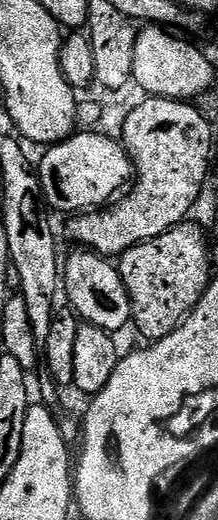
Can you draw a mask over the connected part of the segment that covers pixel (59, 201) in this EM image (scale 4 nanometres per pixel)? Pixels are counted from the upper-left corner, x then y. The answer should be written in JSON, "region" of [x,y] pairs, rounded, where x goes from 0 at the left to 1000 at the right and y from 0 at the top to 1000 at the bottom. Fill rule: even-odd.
{"region":[[[367,250],[280,269],[275,275],[234,279],[220,292],[174,312],[174,337],[188,350],[188,365],[202,387],[225,402],[261,400],[275,408],[317,412],[399,410],[408,404],[454,404],[518,383],[514,377],[569,352],[601,348],[615,338],[615,310],[592,300],[564,275],[546,267],[509,269],[495,262],[454,262],[440,250]]]}

